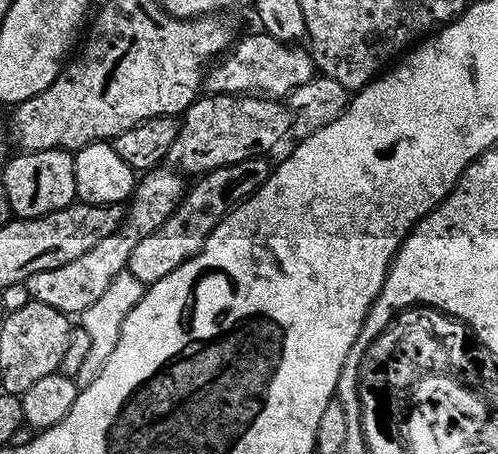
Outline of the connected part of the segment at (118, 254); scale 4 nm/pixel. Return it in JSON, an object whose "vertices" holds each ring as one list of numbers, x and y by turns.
{"vertices":[[128,226,124,234,111,234,86,256,65,266,31,275,26,282,26,287,28,286,29,292,32,293,31,297,37,302,60,310,64,315,82,315,106,295,115,278,123,273,120,262,124,262,124,254,128,254,128,246,136,242,136,234,140,234,140,226]]}

